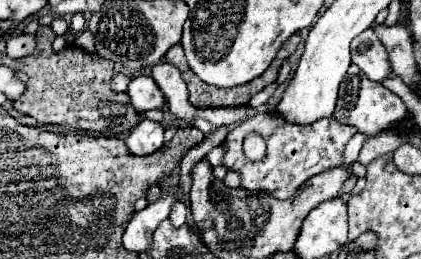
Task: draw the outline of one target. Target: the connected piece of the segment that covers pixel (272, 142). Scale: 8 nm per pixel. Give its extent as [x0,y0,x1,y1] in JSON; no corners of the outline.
[224,112,358,200]

